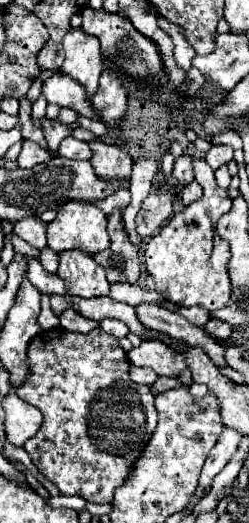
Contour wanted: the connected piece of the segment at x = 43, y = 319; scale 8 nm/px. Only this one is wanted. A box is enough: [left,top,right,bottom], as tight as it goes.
[38,294,60,331]

